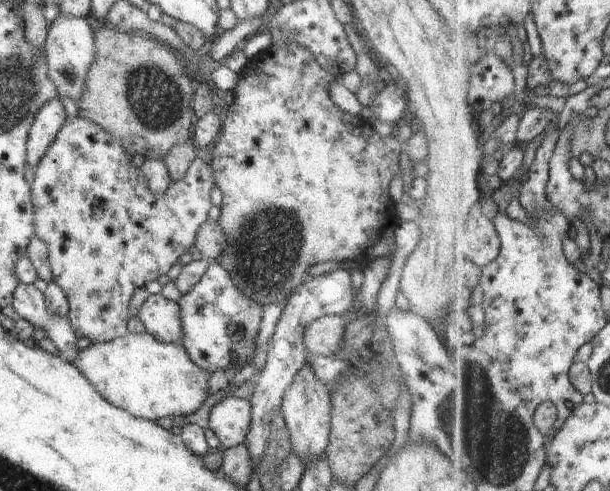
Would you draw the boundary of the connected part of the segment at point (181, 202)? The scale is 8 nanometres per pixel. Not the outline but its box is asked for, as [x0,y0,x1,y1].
[30,116,216,343]

